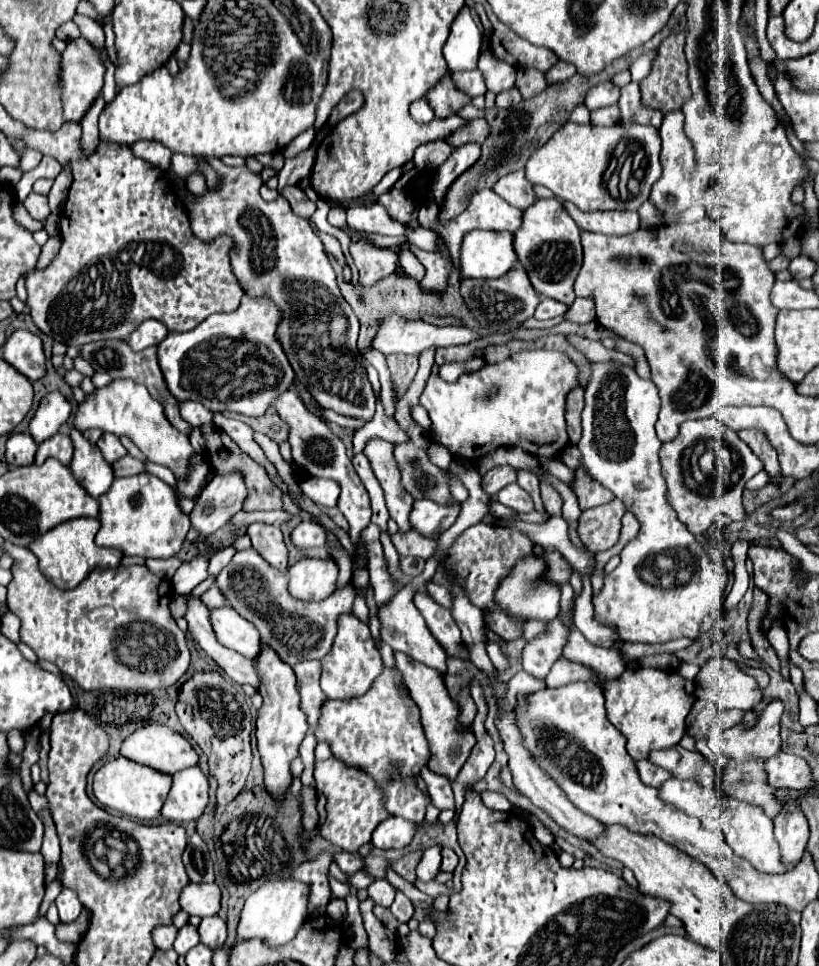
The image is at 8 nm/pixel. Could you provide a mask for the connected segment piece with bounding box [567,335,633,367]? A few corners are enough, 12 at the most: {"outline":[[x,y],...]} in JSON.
{"outline":[[567,335],[577,351],[589,361],[617,359],[633,367],[629,355],[605,349],[599,341]]}

